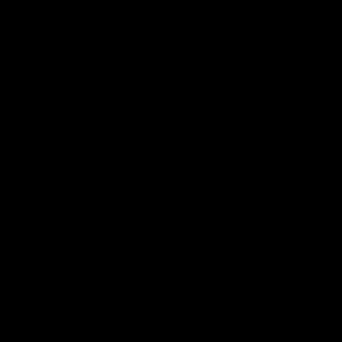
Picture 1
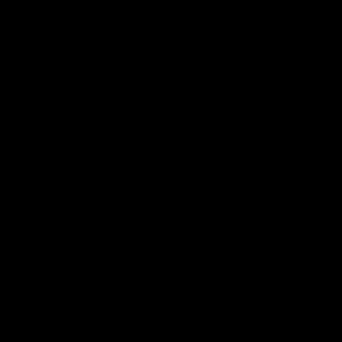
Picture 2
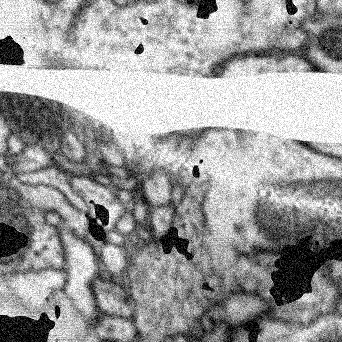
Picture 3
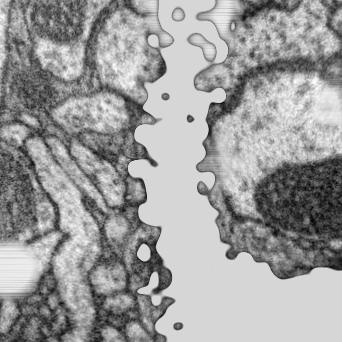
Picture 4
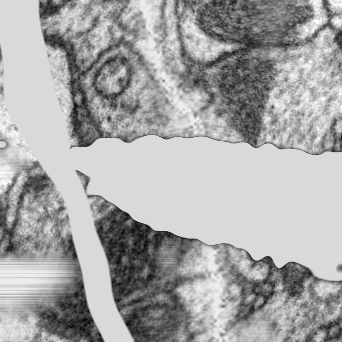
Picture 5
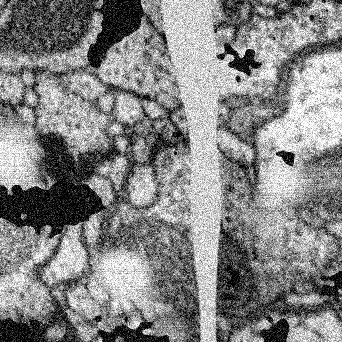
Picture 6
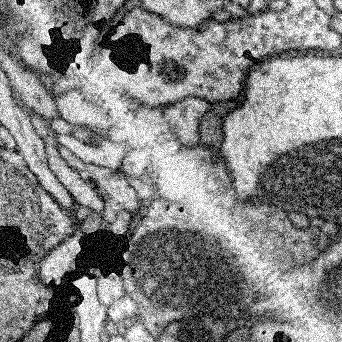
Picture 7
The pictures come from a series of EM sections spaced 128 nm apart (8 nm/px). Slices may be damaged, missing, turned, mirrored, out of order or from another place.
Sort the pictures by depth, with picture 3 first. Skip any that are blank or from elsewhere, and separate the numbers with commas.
3, 4, 7, 6, 5

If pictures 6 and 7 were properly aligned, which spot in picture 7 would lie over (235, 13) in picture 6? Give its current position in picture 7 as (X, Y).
(209, 16)

